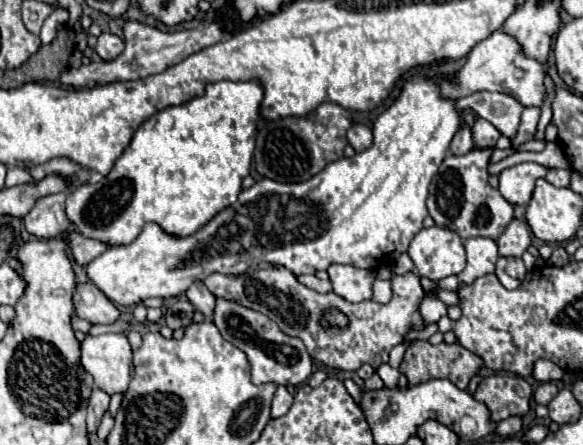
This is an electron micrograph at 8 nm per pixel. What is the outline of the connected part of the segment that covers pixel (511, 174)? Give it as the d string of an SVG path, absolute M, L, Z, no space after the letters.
M521 163L515 167L503 169L499 173L499 193L511 205L527 205L533 195L535 181L539 177L545 177L545 173L547 169L537 163Z

